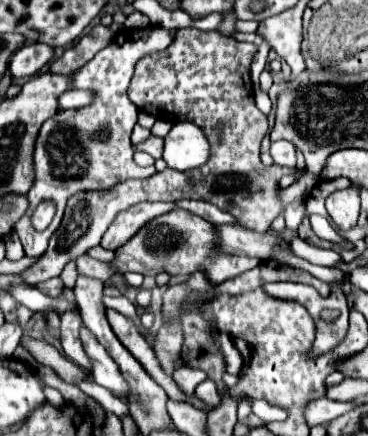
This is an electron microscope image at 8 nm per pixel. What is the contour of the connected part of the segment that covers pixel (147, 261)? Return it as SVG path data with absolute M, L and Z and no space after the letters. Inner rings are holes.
M176 208L164 216L158 216L152 222L148 222L132 240L128 240L124 246L120 246L116 250L114 262L106 264L106 262L94 260L88 254L84 254L82 258L76 260L76 270L78 270L78 274L84 274L88 278L108 282L112 278L110 266L116 266L120 274L140 272L144 276L148 276L150 272L156 272L160 268L178 268L180 274L204 272L210 284L222 284L224 280L236 278L236 276L244 274L246 270L256 268L258 264L260 264L260 260L256 260L256 258L240 258L240 256L222 254L218 228L212 226L210 222L204 222L204 218L196 218L196 214L188 214L188 210Z

